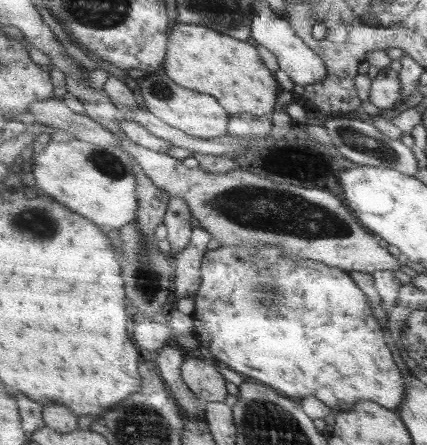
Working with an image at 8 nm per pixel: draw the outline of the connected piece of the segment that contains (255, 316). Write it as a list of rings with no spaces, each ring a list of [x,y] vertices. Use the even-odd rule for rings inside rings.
[[[270,245],[264,250],[260,250],[260,252],[258,249],[251,249],[250,247],[220,246],[215,250],[209,250],[203,260],[203,283],[196,294],[196,307],[191,315],[195,322],[195,331],[192,334],[202,347],[210,350],[218,362],[222,361],[237,373],[266,383],[279,392],[286,392],[287,397],[308,398],[308,396],[316,394],[318,398],[326,400],[328,406],[342,406],[342,410],[352,410],[360,400],[374,400],[374,402],[384,404],[390,410],[398,408],[398,412],[400,412],[401,407],[407,402],[408,398],[407,380],[405,380],[400,366],[396,364],[392,348],[388,348],[390,344],[386,340],[386,332],[384,332],[381,322],[378,322],[374,317],[374,310],[372,310],[370,302],[368,302],[368,297],[370,297],[368,293],[360,288],[355,277],[347,270],[310,259],[296,260],[293,256],[284,254],[280,247],[271,247]],[[256,254],[260,254],[260,262],[254,258]]]

